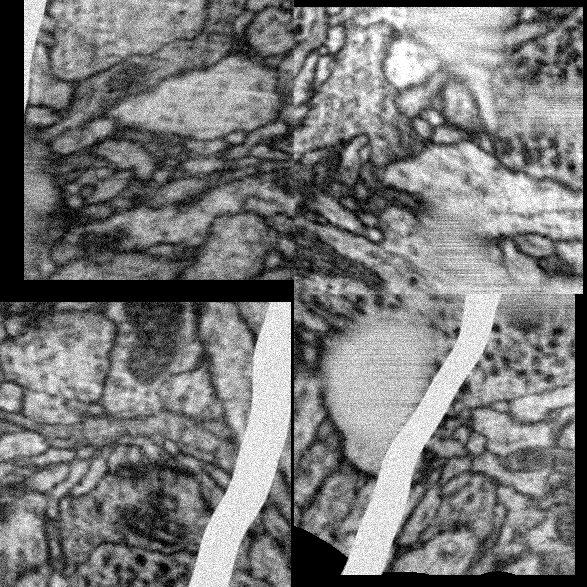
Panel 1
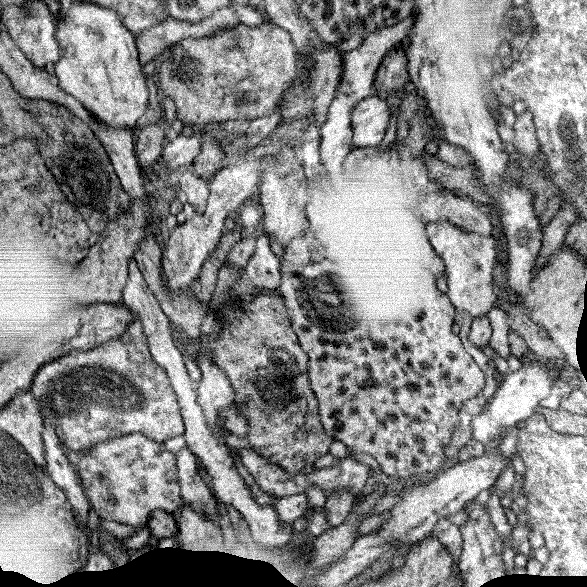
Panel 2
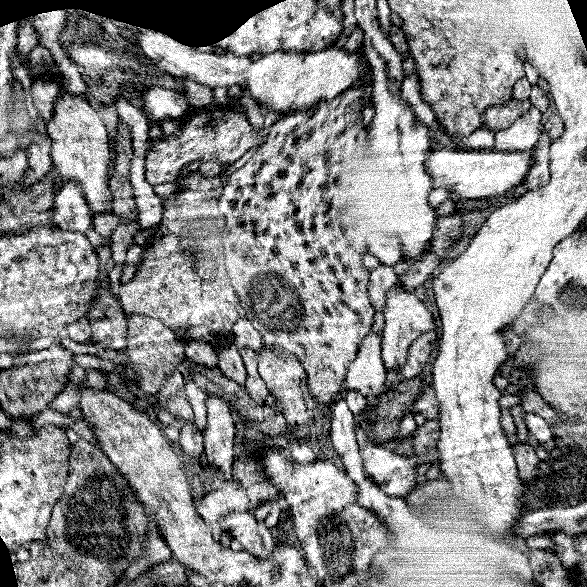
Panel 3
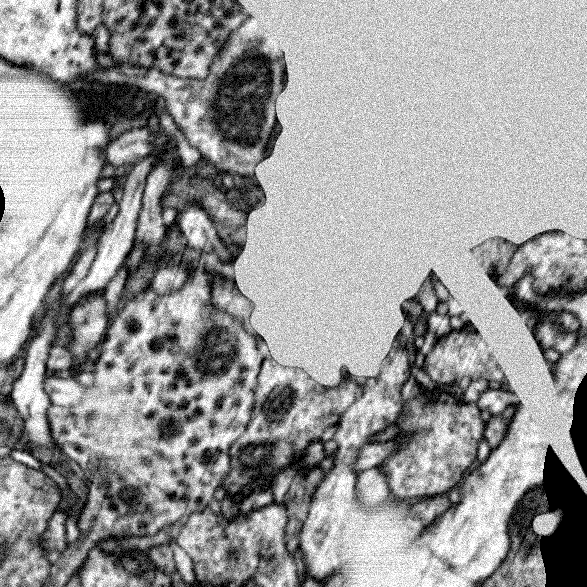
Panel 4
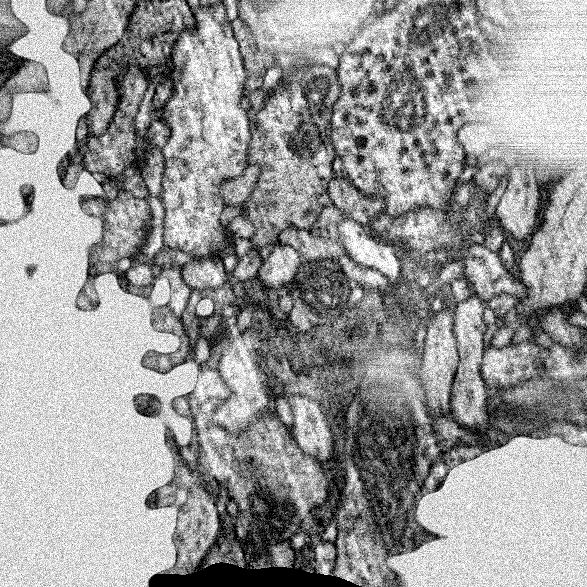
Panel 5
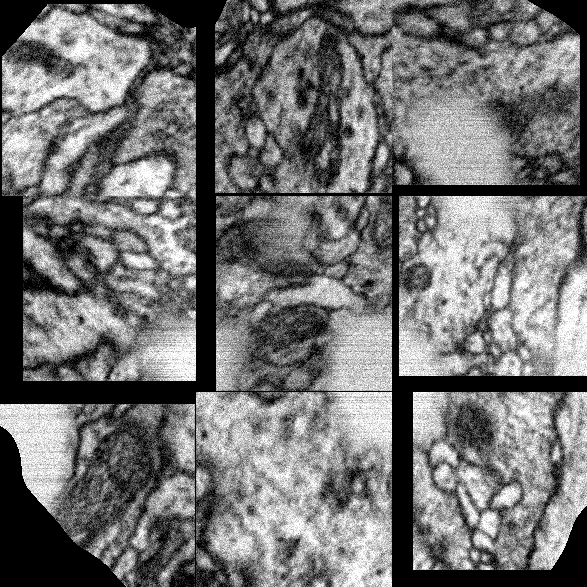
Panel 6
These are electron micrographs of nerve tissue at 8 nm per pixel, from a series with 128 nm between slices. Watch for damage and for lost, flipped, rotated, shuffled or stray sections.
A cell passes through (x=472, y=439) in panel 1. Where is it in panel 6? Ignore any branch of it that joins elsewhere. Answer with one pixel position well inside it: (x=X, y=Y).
(x=271, y=152)

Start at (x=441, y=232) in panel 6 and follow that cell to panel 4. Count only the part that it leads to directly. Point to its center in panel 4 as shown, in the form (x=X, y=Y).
(x=331, y=532)

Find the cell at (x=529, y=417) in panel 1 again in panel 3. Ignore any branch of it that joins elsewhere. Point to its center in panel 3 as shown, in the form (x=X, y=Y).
(x=368, y=374)

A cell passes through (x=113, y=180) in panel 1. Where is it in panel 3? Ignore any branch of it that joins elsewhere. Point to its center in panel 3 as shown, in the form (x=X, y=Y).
(x=219, y=446)

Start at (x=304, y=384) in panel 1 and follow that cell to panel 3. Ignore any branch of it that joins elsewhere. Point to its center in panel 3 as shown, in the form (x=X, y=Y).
(x=296, y=81)

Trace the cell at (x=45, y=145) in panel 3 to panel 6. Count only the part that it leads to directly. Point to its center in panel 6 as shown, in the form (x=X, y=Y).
(x=546, y=243)

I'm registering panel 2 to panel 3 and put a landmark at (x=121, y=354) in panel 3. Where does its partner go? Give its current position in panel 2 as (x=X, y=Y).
(x=159, y=300)

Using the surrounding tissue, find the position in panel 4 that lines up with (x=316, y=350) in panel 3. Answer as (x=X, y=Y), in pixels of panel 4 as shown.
(x=190, y=291)

